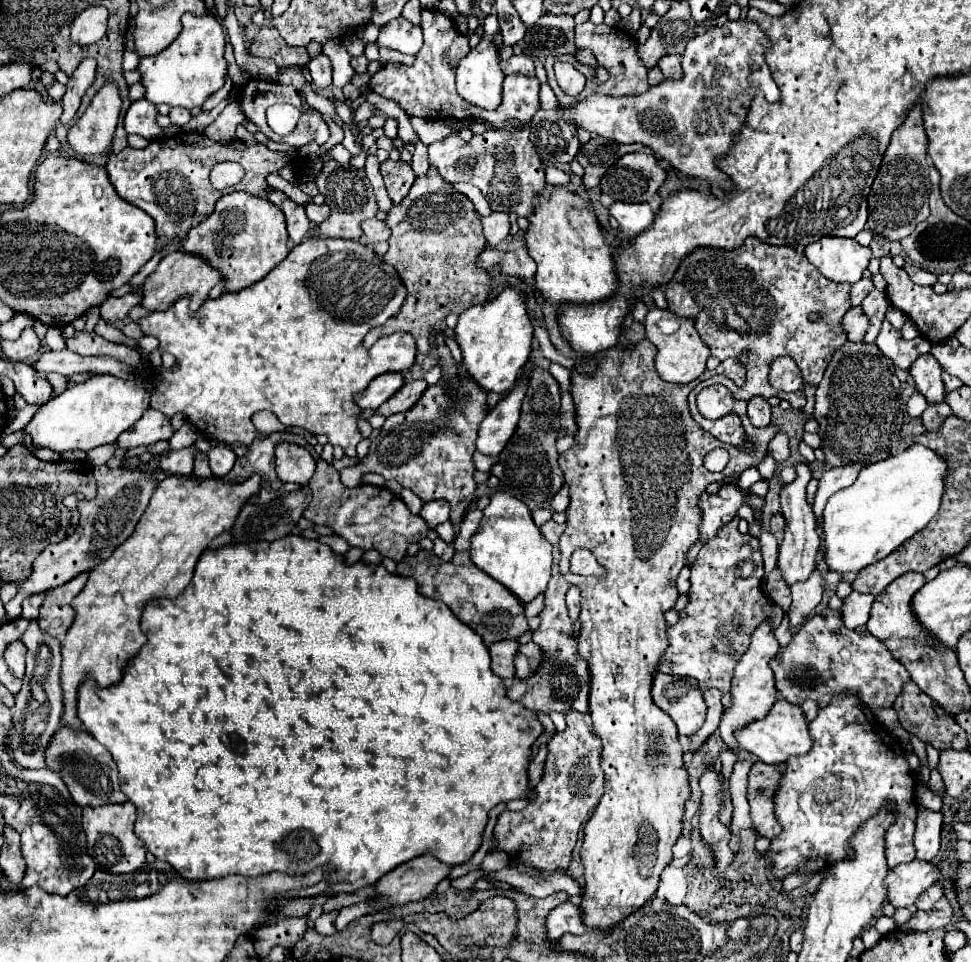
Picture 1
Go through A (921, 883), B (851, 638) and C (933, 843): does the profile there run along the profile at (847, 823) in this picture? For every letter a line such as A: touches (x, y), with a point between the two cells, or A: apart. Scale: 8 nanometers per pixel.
A: touches (902, 863)
B: touches (842, 694)
C: touches (914, 832)

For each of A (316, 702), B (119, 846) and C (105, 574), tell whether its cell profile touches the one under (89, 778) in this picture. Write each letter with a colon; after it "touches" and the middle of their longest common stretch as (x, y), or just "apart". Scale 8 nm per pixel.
A: touches (112, 759)
B: touches (104, 804)
C: touches (71, 726)

